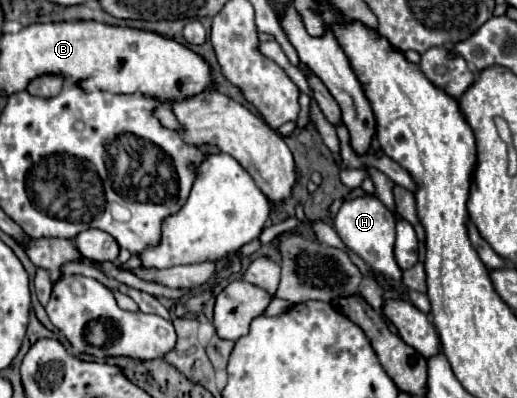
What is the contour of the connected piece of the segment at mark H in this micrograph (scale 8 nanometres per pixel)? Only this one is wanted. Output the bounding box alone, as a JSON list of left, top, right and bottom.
[335,196,401,280]

